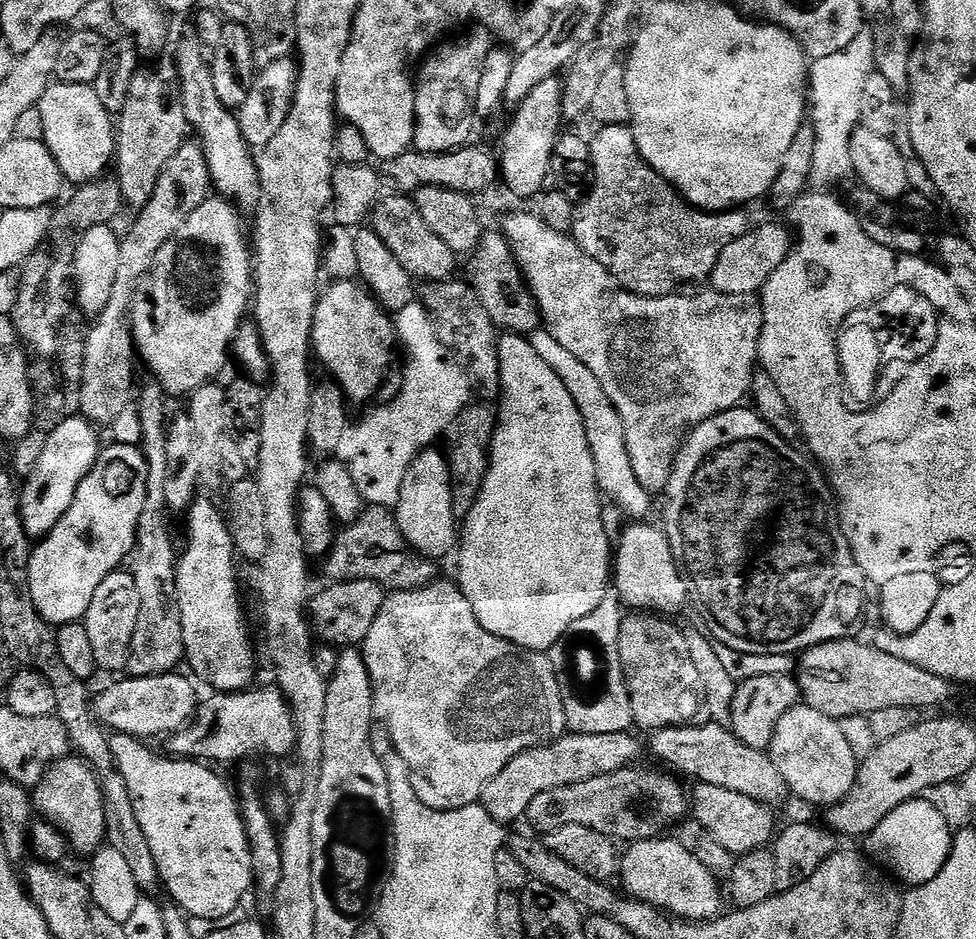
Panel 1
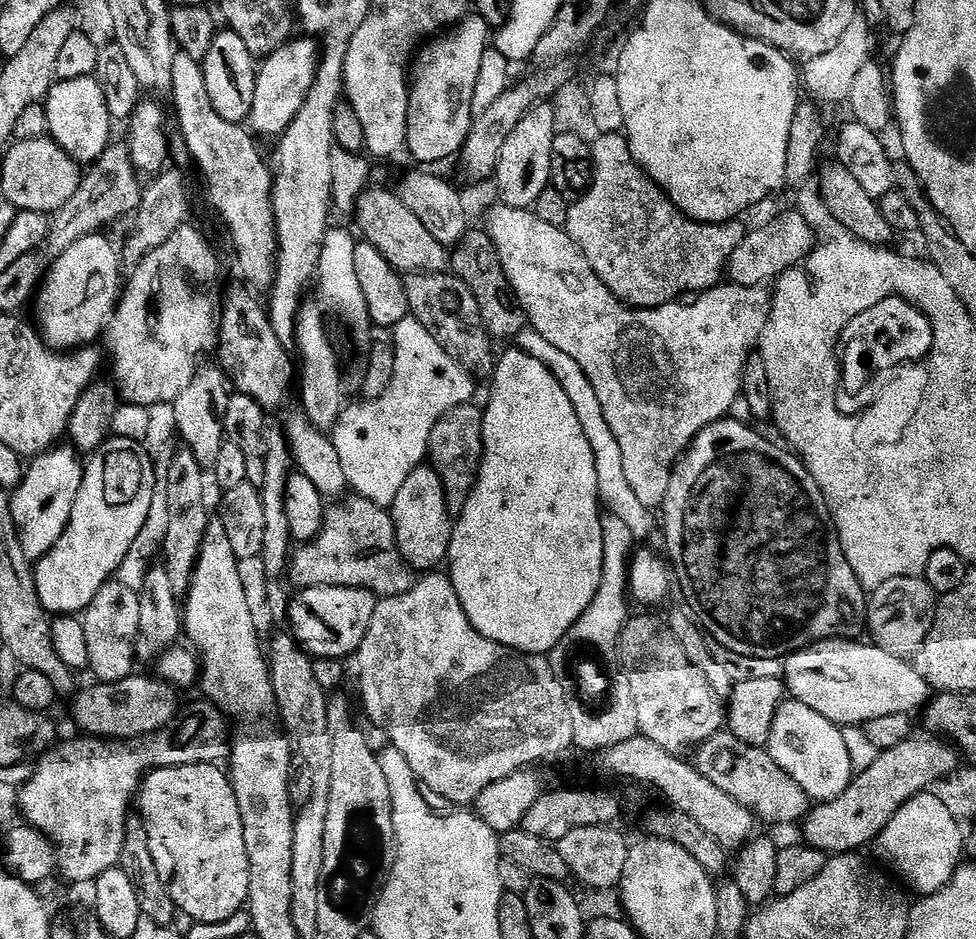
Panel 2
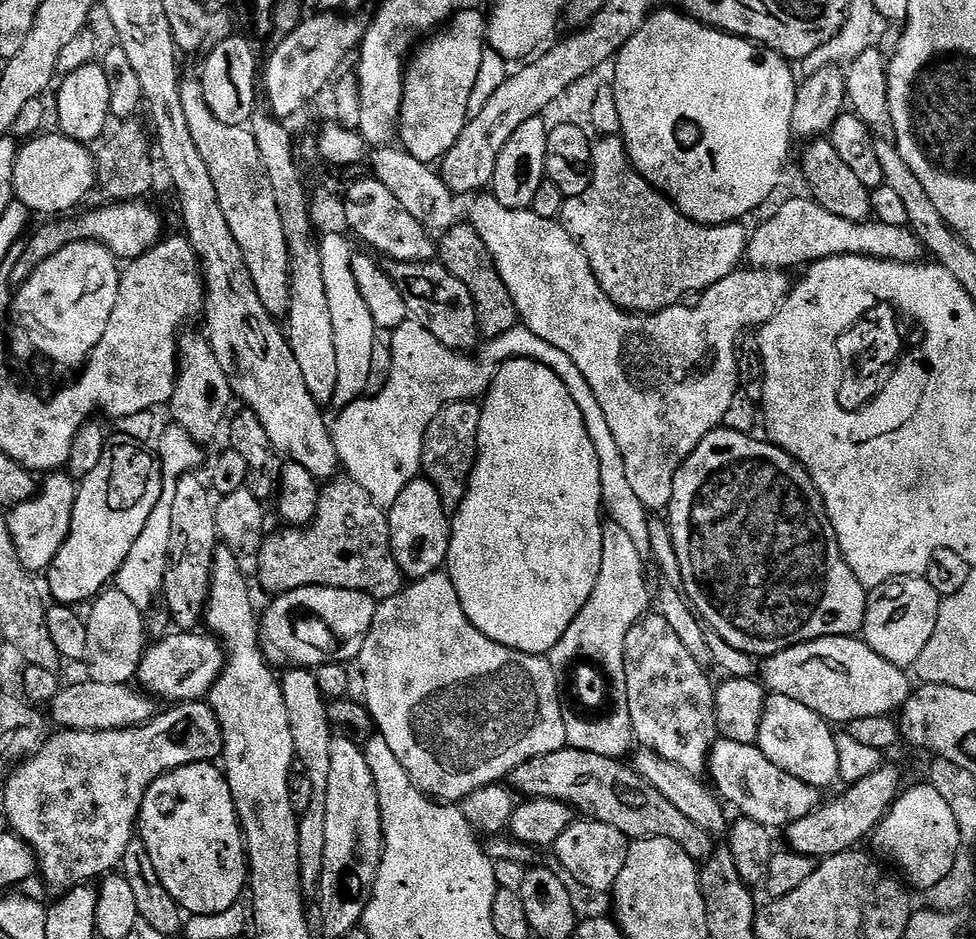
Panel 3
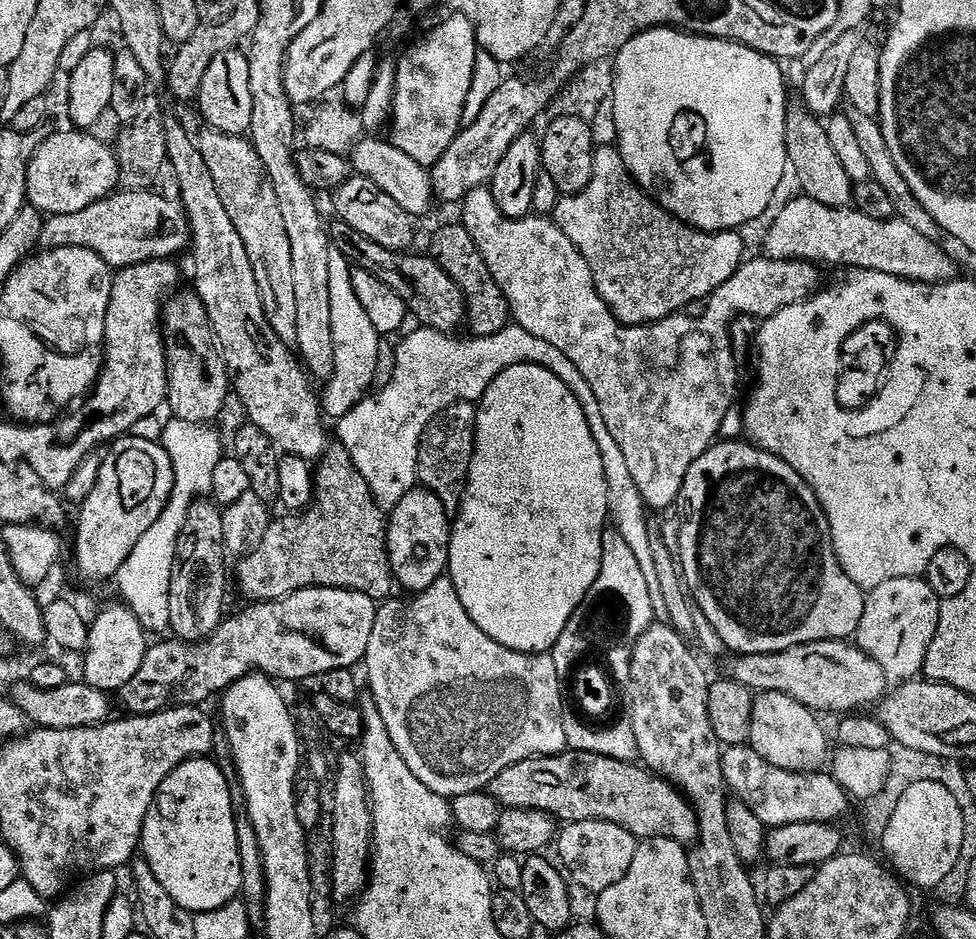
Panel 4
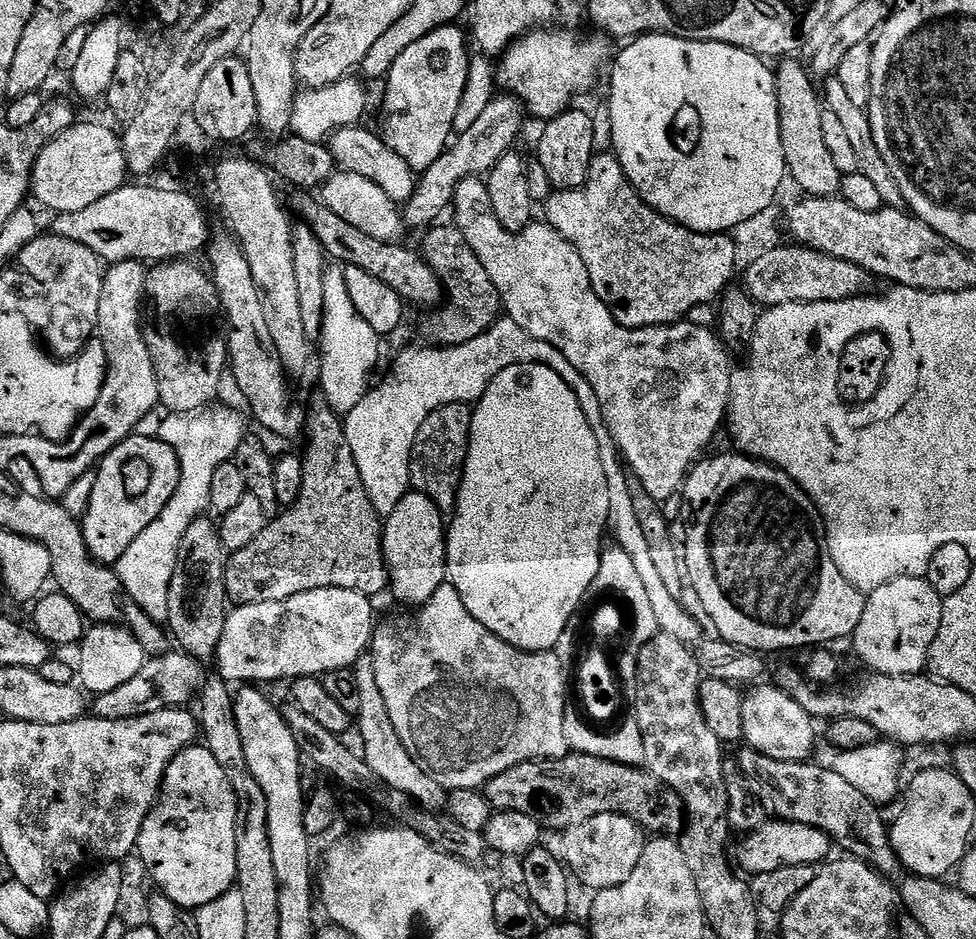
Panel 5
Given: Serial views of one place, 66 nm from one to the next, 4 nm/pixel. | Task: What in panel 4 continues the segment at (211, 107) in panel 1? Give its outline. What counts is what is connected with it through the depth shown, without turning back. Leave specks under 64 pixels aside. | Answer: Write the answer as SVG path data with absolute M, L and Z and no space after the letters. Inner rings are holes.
M205 127L203 131L198 136L198 146L202 150L202 158L206 158L206 167L214 178L214 186L218 186L222 206L226 206L230 222L234 222L238 235L246 245L246 255L250 258L250 267L254 269L254 278L258 281L258 294L262 294L262 310L266 310L266 322L270 322L270 330L278 334L281 342L289 346L295 345L298 318L292 280L290 237L286 235L278 198L274 195L274 186L262 166L262 158L258 158L251 139L222 134L210 127Z

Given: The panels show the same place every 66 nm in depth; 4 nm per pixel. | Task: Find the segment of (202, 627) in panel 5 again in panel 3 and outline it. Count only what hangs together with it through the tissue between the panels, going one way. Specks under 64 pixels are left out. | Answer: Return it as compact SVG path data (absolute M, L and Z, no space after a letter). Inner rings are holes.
M196 474L183 476L171 489L174 494L174 506L170 512L170 550L168 551L168 569L164 575L162 600L168 603L168 612L177 629L192 630L204 618L204 609L208 607L210 582L212 581L212 563L218 547L220 535L216 529L216 506L210 495L210 488L196 477Z

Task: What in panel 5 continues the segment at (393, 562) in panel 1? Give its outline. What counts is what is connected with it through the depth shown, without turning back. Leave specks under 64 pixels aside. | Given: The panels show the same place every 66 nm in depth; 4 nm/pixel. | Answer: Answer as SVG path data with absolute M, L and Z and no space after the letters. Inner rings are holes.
M317 398L312 409L306 412L307 436L308 449L302 452L302 494L298 502L269 519L266 530L262 530L262 534L258 534L246 550L238 550L227 557L226 590L233 605L282 602L286 598L294 598L294 594L323 588L354 590L363 596L376 598L383 588L385 591L389 587L388 570L384 563L382 518L374 510L370 494L366 494L362 474L358 474L354 450L350 450L350 442L346 442L344 421L323 398Z

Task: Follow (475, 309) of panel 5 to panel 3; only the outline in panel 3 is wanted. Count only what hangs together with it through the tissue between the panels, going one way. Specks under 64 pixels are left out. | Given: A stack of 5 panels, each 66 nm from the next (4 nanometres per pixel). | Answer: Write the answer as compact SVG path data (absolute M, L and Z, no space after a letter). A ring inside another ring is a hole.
M458 222L453 228L449 228L438 240L438 262L458 282L466 285L466 290L470 290L470 298L474 298L474 306L478 314L480 323L480 334L485 341L498 338L506 334L506 330L517 327L518 317L514 298L510 298L510 290L506 290L506 282L498 274L494 266L494 258L490 250L486 250L486 242L478 238L478 230L467 222Z

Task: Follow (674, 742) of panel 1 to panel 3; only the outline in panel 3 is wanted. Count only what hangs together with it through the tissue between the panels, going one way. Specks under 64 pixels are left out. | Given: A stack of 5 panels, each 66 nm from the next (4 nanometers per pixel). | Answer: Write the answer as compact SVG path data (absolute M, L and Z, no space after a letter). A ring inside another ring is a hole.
M717 739L708 755L707 775L712 776L715 791L729 805L732 803L743 819L757 820L770 830L787 829L788 825L798 822L798 818L806 818L806 814L822 803L817 789L794 778L794 774L786 774L786 770L778 770L778 766L774 766L774 762L770 762L770 758L766 758L756 744Z

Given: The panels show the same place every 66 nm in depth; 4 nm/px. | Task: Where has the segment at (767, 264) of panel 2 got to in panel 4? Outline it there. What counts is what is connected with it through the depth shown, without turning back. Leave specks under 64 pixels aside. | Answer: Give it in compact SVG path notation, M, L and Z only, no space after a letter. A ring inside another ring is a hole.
M803 194L797 195L797 200L792 200L776 217L772 220L772 225L768 228L768 233L764 236L764 252L763 255L769 260L808 260L811 264L817 266L825 266L824 264L841 264L847 270L859 270L861 272L881 272L882 274L894 274L903 280L917 280L923 284L944 284L948 280L957 279L956 264L952 261L952 256L943 248L943 243L926 238L926 234L921 234L919 230L914 230L914 226L910 226L910 222L902 219L879 220L878 218L866 218L866 214L856 211L855 207L851 208L831 208L830 206L822 206L822 202L814 202L809 196Z

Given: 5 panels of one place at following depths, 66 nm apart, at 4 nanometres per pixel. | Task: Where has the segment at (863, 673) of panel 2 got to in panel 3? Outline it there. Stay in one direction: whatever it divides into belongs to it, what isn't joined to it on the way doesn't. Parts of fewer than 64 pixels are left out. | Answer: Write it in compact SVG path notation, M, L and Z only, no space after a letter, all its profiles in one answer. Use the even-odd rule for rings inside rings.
M827 636L800 643L767 657L760 668L760 678L767 691L800 702L827 722L837 725L840 723L840 726L860 718L891 715L899 711L912 693L912 685L910 686L907 676L903 669L887 662L863 639L856 636Z

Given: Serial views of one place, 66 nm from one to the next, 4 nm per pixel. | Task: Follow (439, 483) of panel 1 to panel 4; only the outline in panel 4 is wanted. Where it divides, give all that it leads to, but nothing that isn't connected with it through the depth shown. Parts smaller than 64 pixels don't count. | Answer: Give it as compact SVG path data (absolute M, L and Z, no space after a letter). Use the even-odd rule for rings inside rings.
M423 486L411 488L402 498L402 502L398 502L398 506L391 509L387 521L388 561L392 567L392 575L395 583L399 587L401 584L408 591L408 594L424 592L430 586L434 586L434 582L439 576L447 573L448 547L450 546L450 538L452 537L450 518L445 514L442 502L438 502L438 498L434 498L434 494Z

